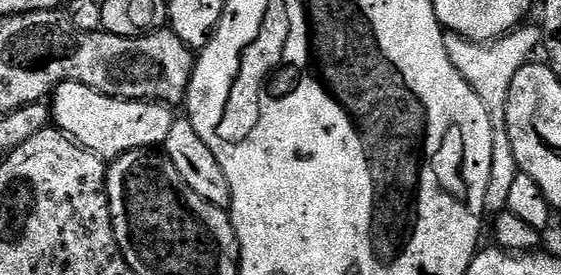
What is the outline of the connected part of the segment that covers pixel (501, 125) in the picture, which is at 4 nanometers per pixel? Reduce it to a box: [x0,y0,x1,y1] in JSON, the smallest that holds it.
[444,26,541,216]

